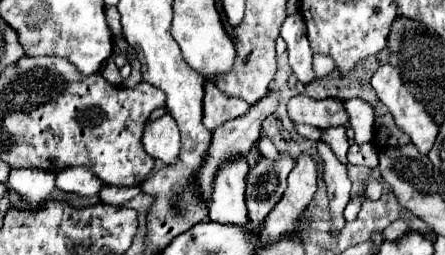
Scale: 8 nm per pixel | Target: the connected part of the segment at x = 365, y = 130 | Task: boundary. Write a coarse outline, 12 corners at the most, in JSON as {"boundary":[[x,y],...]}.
{"boundary":[[345,100],[355,142],[374,137],[374,110],[363,100]]}

